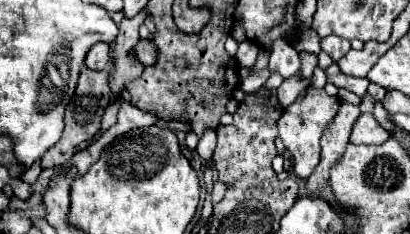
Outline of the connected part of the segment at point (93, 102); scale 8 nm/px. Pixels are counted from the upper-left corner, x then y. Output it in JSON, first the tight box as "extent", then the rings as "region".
{"extent":[40,68,110,170],"region":[[[82,68],[80,70],[80,78],[78,78],[78,86],[76,86],[76,92],[72,96],[72,102],[66,106],[66,116],[64,116],[64,134],[60,138],[60,142],[56,146],[52,146],[40,166],[42,170],[48,170],[48,168],[56,168],[60,166],[62,162],[68,162],[74,154],[76,154],[76,146],[80,142],[86,142],[90,140],[92,136],[98,134],[100,130],[100,120],[102,120],[102,114],[106,110],[106,106],[110,104],[110,86],[108,86],[108,70],[90,70],[90,68]]]}

